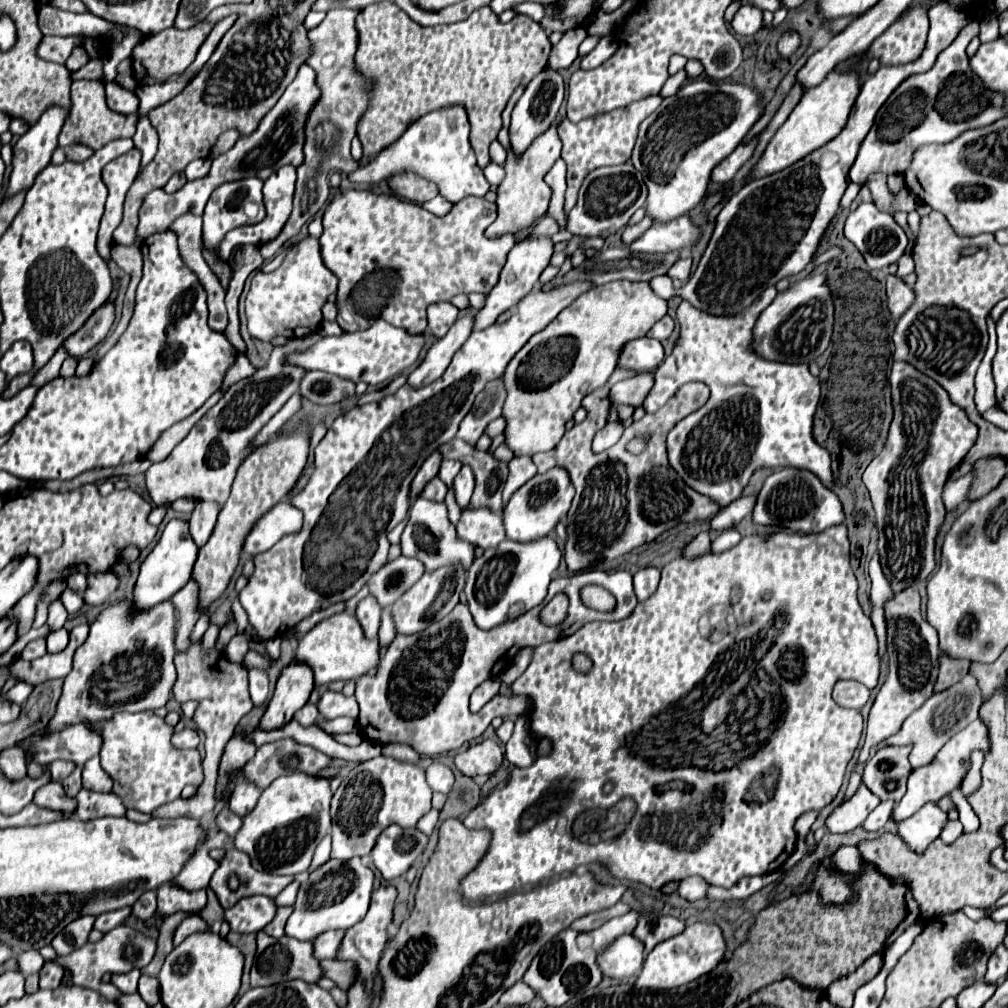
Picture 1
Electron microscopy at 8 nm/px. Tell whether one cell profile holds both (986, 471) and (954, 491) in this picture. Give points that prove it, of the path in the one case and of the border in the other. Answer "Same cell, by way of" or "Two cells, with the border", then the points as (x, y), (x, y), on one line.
Two cells, with the border (967, 499), (968, 493), (970, 493), (971, 491), (972, 481), (974, 481), (975, 479), (974, 472)

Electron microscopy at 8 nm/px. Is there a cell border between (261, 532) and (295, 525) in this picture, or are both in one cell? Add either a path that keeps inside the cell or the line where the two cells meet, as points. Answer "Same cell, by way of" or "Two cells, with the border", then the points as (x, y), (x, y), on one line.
Same cell, by way of (278, 523)

